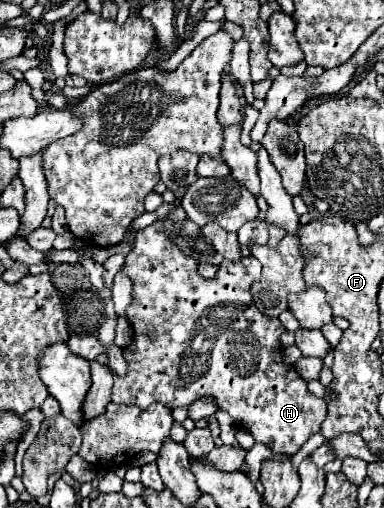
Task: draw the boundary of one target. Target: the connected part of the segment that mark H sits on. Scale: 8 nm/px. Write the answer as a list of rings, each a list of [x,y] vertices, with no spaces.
[[[177,207],[167,219],[157,221],[157,223],[149,225],[147,229],[137,231],[133,253],[125,259],[125,265],[121,267],[121,271],[123,271],[125,275],[129,275],[131,281],[133,281],[133,305],[127,307],[127,321],[129,321],[129,325],[131,325],[131,329],[133,329],[133,341],[123,349],[123,355],[125,355],[125,361],[127,361],[127,375],[125,375],[125,377],[119,377],[119,375],[113,373],[115,385],[113,385],[113,389],[111,389],[111,401],[113,401],[113,403],[121,403],[121,405],[133,405],[133,403],[135,403],[135,405],[141,407],[141,409],[147,409],[147,405],[149,405],[151,401],[157,401],[157,403],[165,403],[165,407],[169,407],[169,409],[177,409],[177,407],[189,407],[195,399],[199,399],[199,397],[209,397],[209,395],[211,395],[211,397],[215,399],[215,403],[219,405],[219,409],[223,409],[223,411],[227,411],[227,413],[231,415],[235,427],[247,429],[247,431],[253,435],[253,439],[255,439],[257,443],[267,445],[267,447],[269,447],[271,451],[275,451],[275,453],[295,455],[295,453],[303,447],[303,443],[305,443],[313,433],[319,431],[323,419],[327,417],[327,403],[325,403],[323,399],[319,399],[319,397],[315,397],[315,395],[309,393],[307,383],[299,377],[294,366],[285,365],[285,363],[283,363],[283,359],[281,359],[281,345],[279,345],[279,335],[283,333],[283,327],[281,327],[279,319],[269,319],[269,317],[261,315],[261,311],[259,311],[259,309],[253,305],[253,301],[251,301],[249,287],[251,287],[251,283],[253,283],[255,279],[261,277],[261,263],[259,263],[255,257],[241,257],[237,263],[233,263],[233,261],[221,263],[221,265],[219,265],[219,271],[217,271],[217,275],[215,275],[215,279],[203,279],[203,277],[197,273],[197,261],[191,259],[191,257],[187,257],[187,255],[183,255],[183,251],[181,251],[177,245],[173,245],[173,243],[169,241],[169,233],[171,233],[171,231],[165,231],[165,229],[171,229],[171,225],[167,225],[167,223],[183,221],[185,217],[187,217],[187,215],[185,215],[183,207]]]

